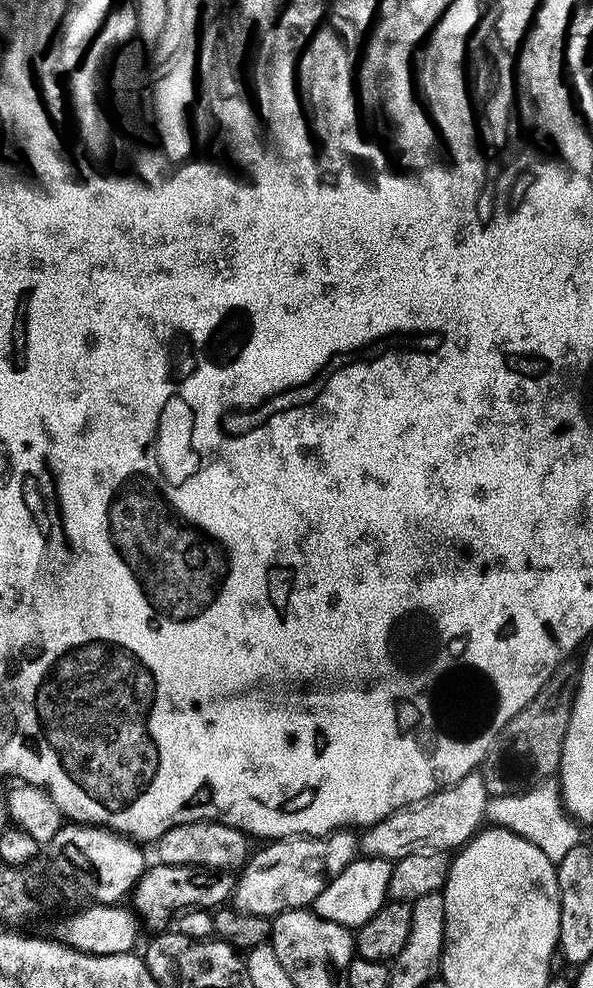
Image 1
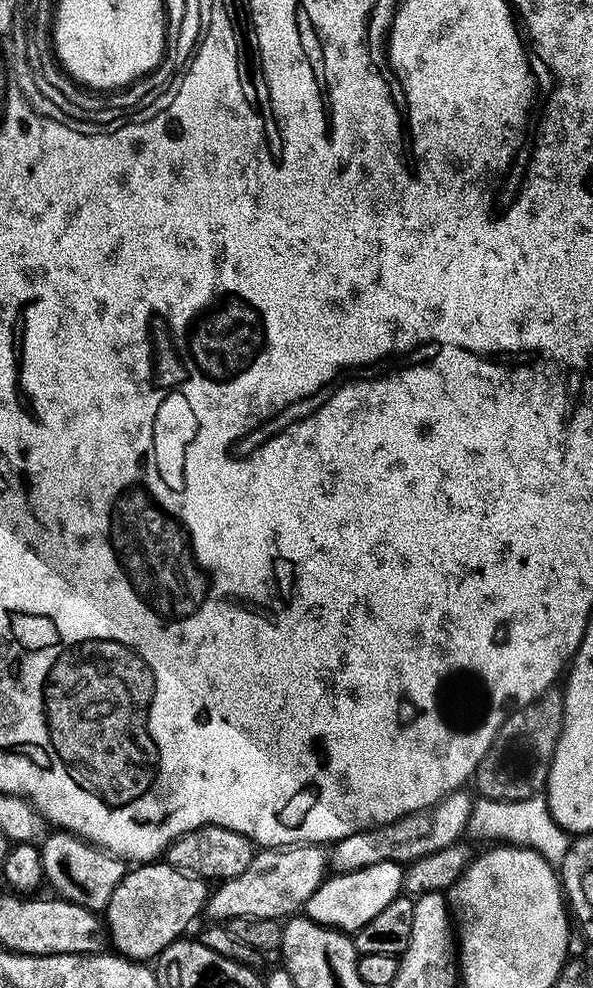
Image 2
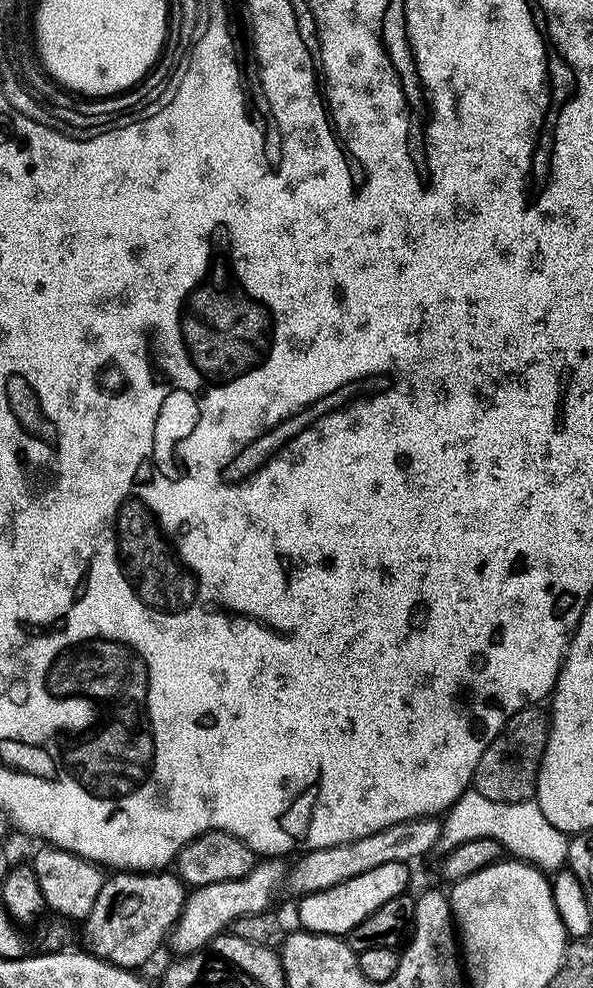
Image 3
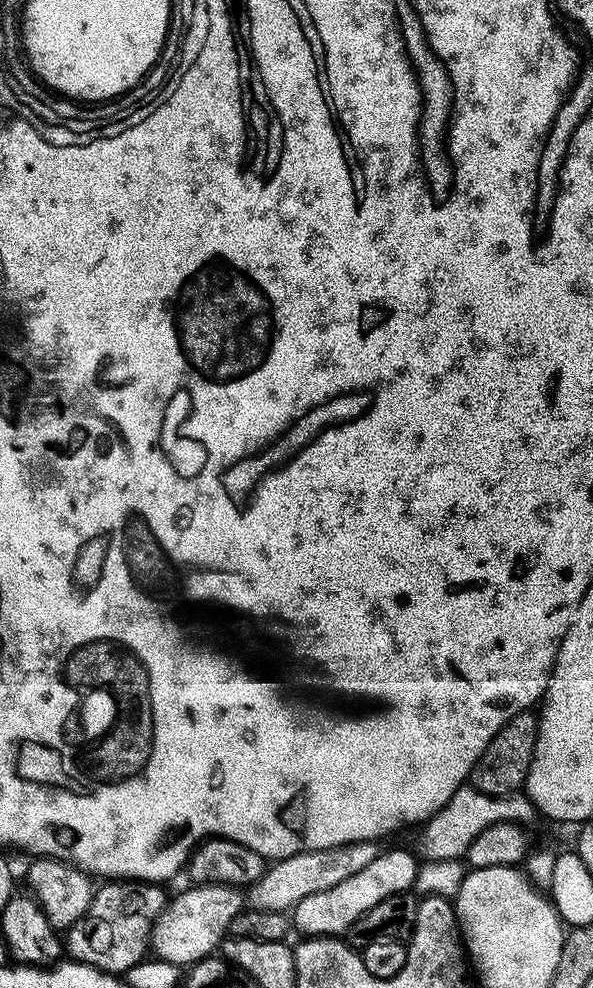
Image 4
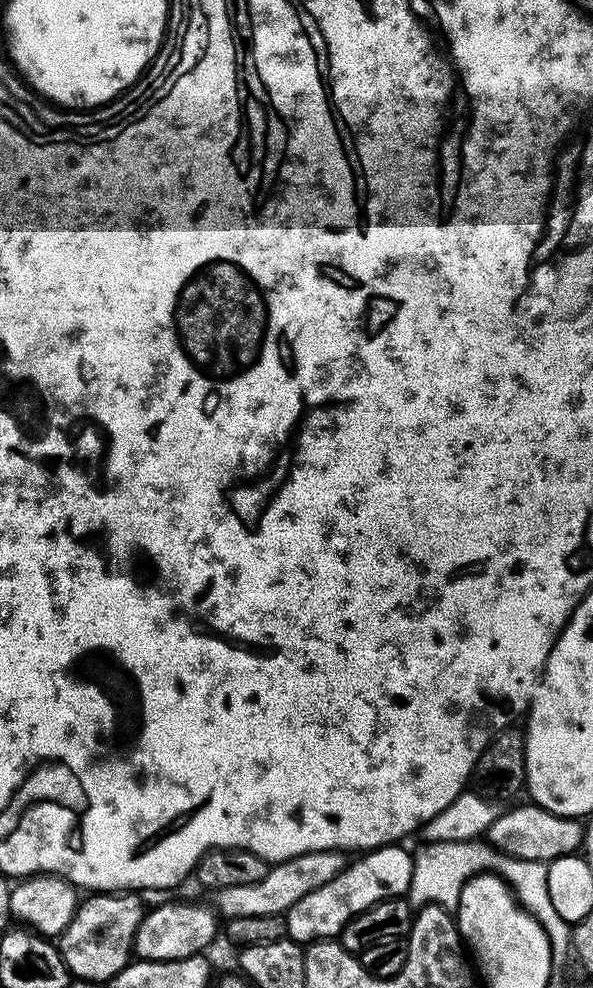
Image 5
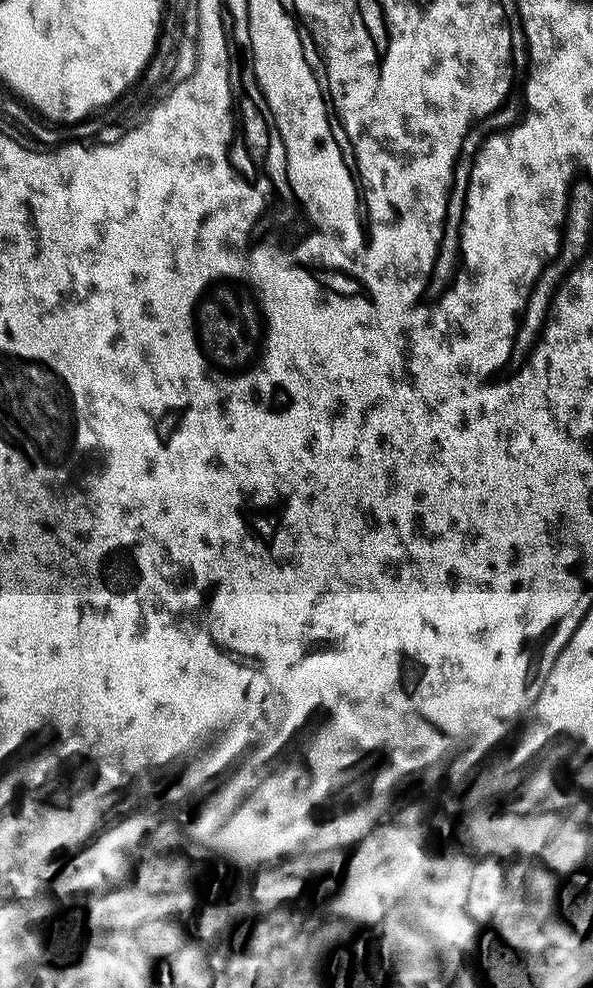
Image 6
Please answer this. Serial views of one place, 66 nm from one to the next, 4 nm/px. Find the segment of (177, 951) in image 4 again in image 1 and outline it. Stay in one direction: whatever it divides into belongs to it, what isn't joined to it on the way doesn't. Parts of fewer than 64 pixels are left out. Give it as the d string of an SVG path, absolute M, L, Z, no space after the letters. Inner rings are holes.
M348 828L329 833L327 837L288 837L284 840L265 843L264 848L256 851L242 866L235 879L231 894L231 905L242 914L274 917L288 909L305 908L313 905L318 894L325 889L329 880L333 880L345 867L357 857L359 839L357 833Z

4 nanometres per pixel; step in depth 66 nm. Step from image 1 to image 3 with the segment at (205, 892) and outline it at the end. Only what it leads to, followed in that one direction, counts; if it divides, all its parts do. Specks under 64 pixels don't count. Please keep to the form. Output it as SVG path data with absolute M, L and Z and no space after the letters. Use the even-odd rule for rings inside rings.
M124 870L109 875L82 924L85 949L108 964L128 971L140 969L167 941L186 905L187 895L184 882L166 870L153 873Z

